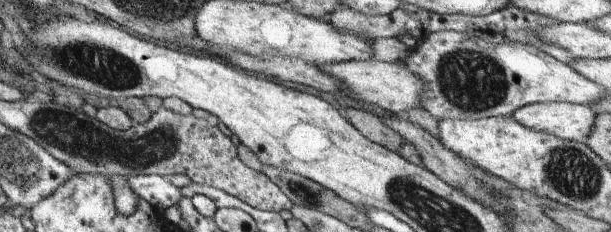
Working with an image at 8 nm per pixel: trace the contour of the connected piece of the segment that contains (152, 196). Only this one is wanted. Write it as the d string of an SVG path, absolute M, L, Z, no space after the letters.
M146 174L127 176L126 179L130 189L133 189L138 197L158 209L165 210L184 198L181 189L174 186L165 176Z

